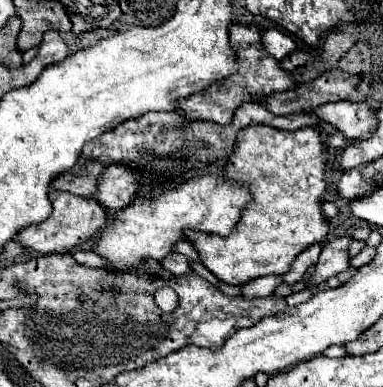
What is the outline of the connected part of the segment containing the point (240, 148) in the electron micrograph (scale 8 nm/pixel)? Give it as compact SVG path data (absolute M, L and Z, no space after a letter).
M248 125L238 131L234 153L224 175L242 181L252 191L252 201L230 237L210 237L190 233L190 241L202 255L202 263L224 283L244 285L262 275L284 275L296 255L314 243L322 243L330 225L322 215L322 195L326 193L326 133L316 127L282 131L268 125Z

